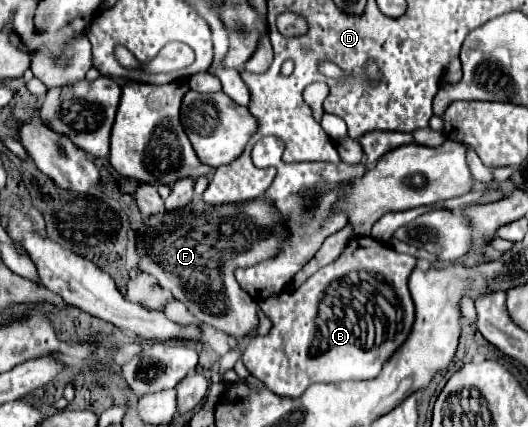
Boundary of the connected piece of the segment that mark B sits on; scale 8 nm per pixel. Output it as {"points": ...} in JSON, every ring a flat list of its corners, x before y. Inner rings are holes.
{"points":[[371,236,349,240,341,256,315,272,305,284,293,292,283,292,263,300,259,306,271,318,273,328,265,336,255,336,243,352,243,364,249,374,259,378,271,392,285,398,297,398,317,382,343,380,373,380,379,376,385,362,407,340,415,322,415,306,407,290,407,278,415,266,415,258,395,252]]}

